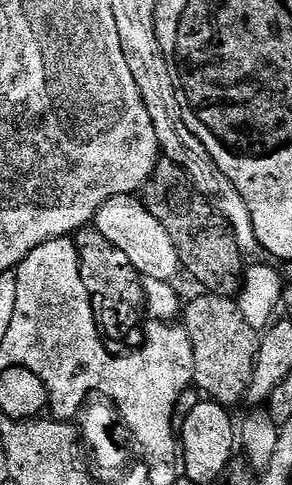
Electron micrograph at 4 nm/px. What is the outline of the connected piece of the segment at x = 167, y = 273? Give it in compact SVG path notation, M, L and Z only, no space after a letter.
M138 195L109 198L109 202L105 202L97 210L93 226L98 232L105 234L105 238L109 238L109 242L113 242L113 246L117 246L117 250L125 253L125 258L129 258L129 262L133 262L140 277L146 278L148 281L171 282L175 280L174 276L181 272L179 255L173 246L173 238L169 238L169 234L165 234L165 226L161 226L161 222L157 222L157 218L153 218L153 214L149 214L149 210Z

